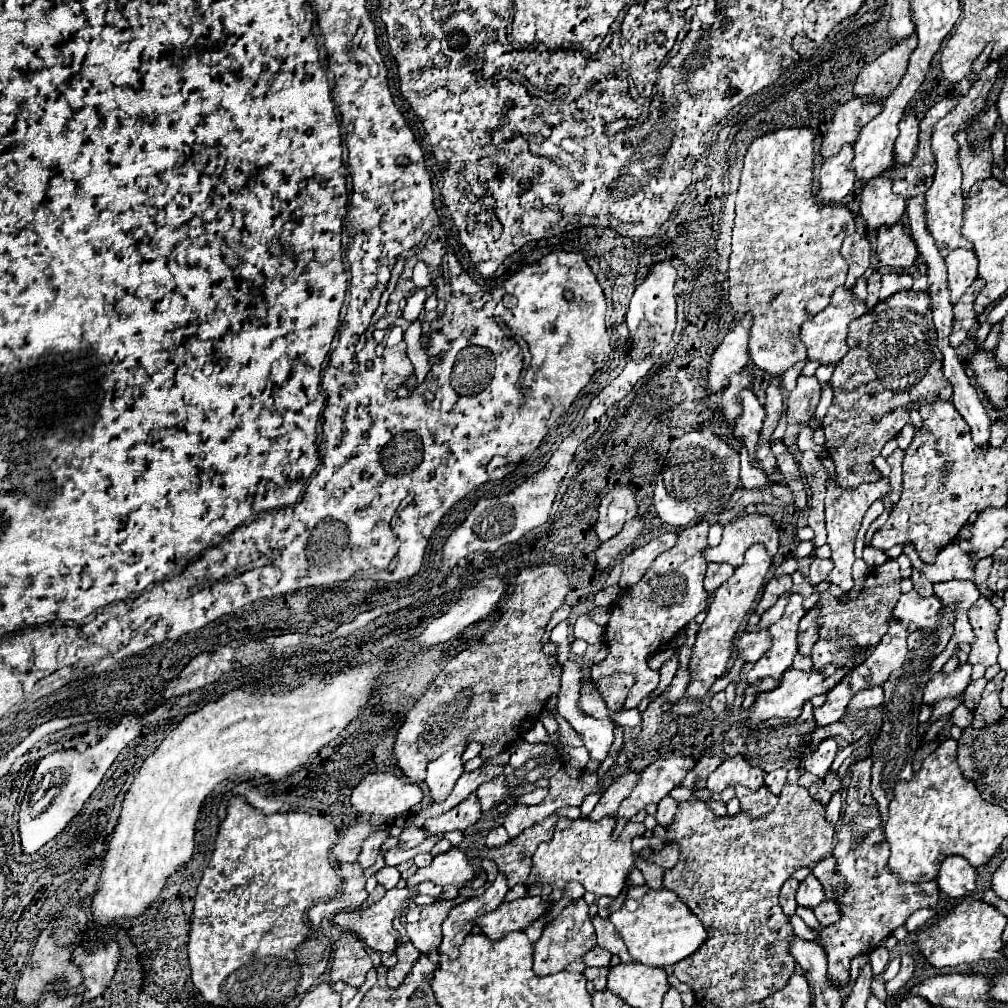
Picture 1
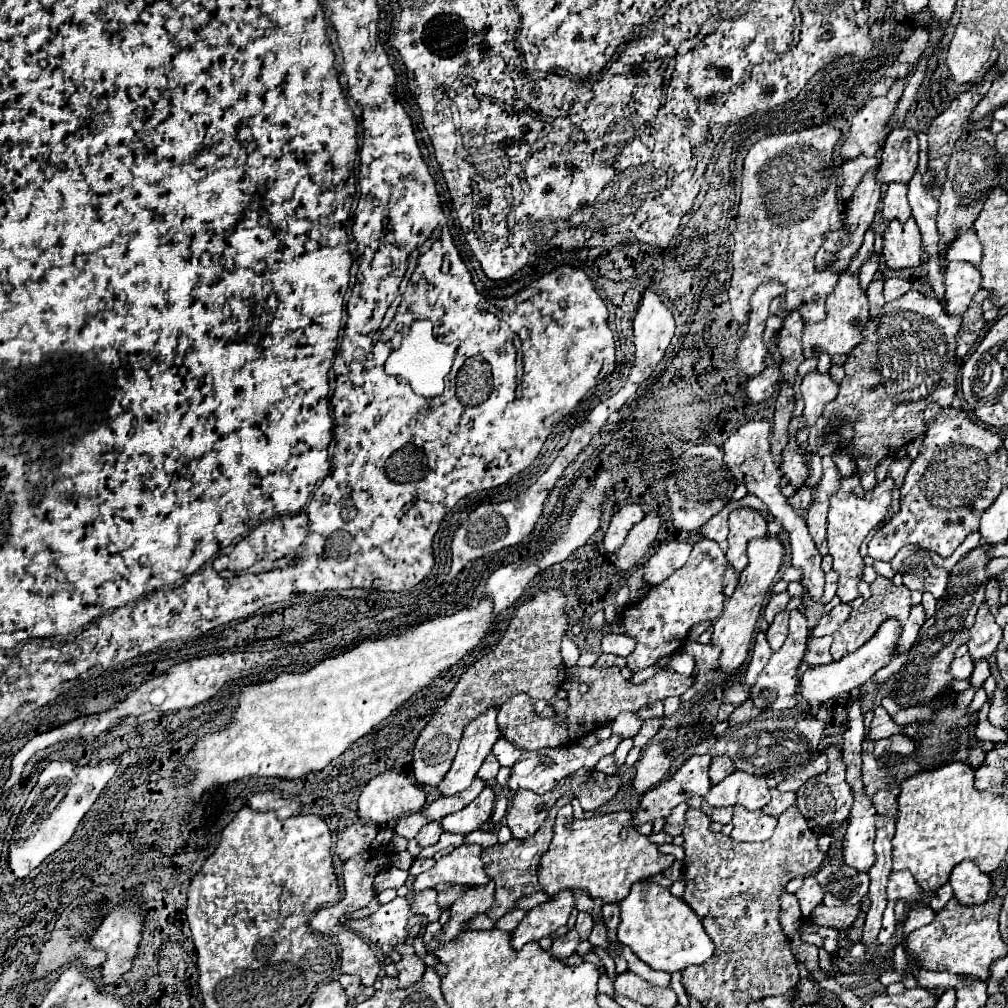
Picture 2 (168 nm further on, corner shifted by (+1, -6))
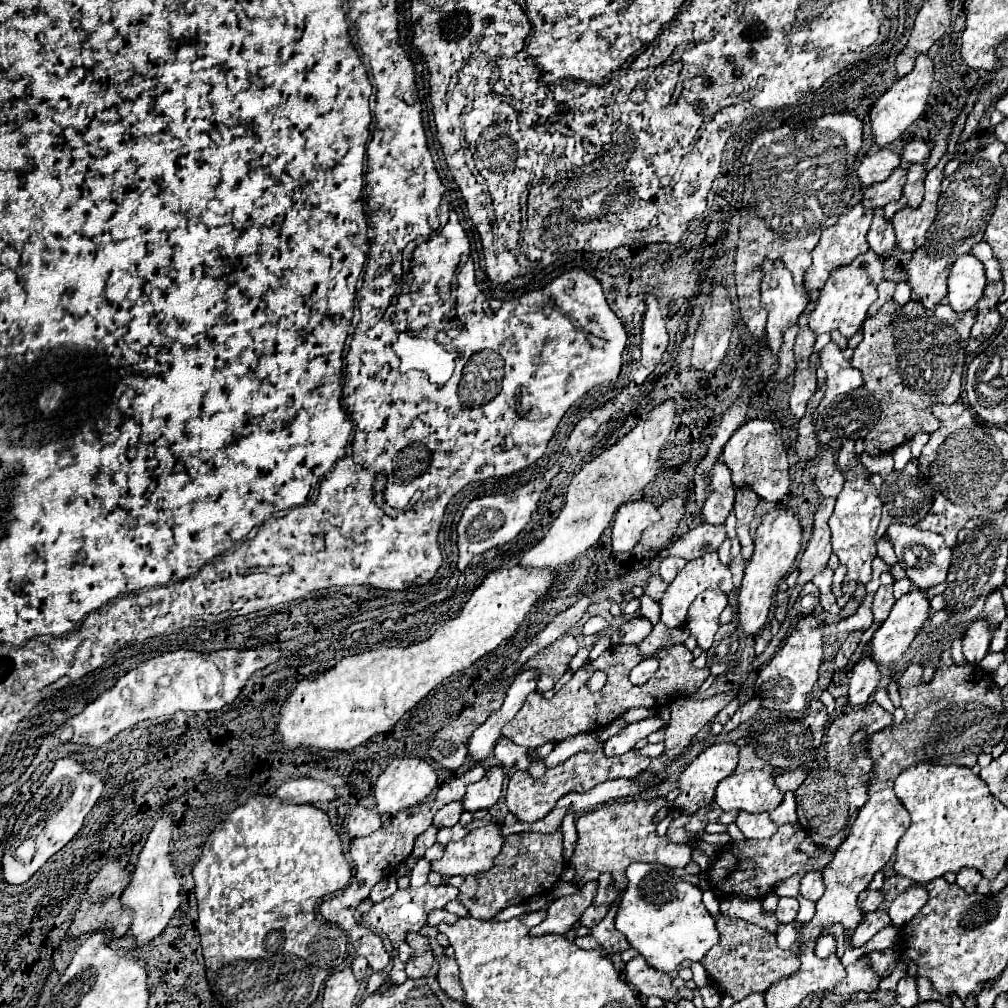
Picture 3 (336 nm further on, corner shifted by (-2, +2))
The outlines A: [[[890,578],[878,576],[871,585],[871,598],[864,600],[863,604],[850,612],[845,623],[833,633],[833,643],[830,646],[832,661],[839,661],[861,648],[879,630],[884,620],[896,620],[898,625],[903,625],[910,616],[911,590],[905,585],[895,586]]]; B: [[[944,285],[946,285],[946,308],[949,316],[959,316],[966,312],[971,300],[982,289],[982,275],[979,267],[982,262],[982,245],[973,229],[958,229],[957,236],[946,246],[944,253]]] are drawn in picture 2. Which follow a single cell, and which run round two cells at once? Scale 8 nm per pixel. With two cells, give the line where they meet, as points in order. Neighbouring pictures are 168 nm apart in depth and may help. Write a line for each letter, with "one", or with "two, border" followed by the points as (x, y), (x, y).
A: one
B: two, border (945, 262), (965, 260), (977, 266)

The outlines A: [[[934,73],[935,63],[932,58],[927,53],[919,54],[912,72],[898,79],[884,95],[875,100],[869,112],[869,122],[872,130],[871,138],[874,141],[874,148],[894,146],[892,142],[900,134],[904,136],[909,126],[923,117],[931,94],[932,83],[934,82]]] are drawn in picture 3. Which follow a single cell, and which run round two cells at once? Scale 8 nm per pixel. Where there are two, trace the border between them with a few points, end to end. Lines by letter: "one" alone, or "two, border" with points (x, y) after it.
A: one

